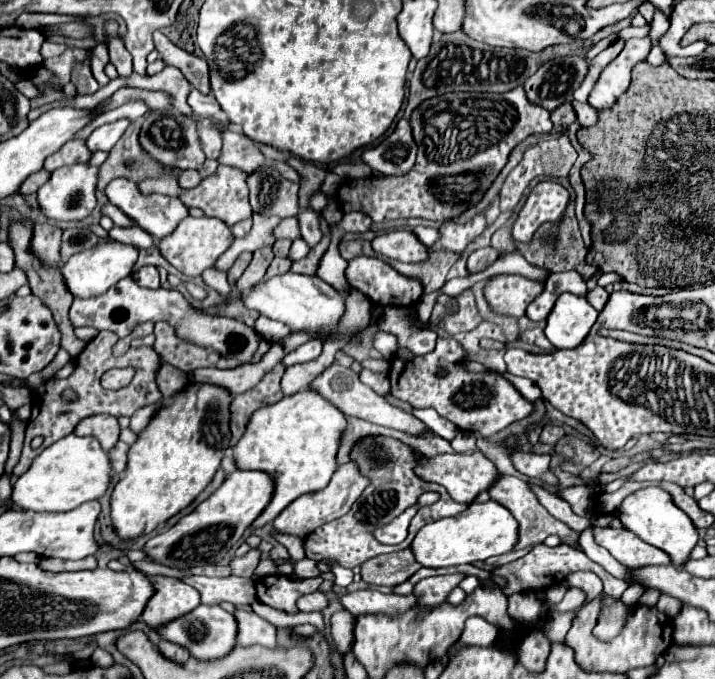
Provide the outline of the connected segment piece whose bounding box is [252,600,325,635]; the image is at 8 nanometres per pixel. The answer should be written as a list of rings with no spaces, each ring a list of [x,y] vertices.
[[[260,601],[252,604],[253,611],[261,618],[269,621],[277,628],[294,627],[304,623],[313,623],[321,635],[325,635],[325,621],[323,613],[295,613],[289,614],[275,610]]]

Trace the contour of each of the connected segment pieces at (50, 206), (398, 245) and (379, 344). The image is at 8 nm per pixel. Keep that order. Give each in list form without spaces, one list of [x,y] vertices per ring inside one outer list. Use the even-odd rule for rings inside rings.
[[[85,163],[67,165],[51,173],[49,181],[37,191],[37,203],[47,219],[61,225],[77,225],[83,223],[97,205],[95,187],[97,187],[97,167],[89,167]]]
[[[413,231],[381,233],[371,241],[371,245],[375,253],[403,263],[423,263],[429,259],[429,249],[417,239]]]
[[[377,331],[375,333],[375,339],[373,339],[373,347],[385,357],[385,359],[391,359],[397,351],[397,339],[391,335],[391,333],[385,333],[385,331]]]

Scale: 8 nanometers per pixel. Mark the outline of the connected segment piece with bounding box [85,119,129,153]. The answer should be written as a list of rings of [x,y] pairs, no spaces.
[[[119,119],[115,123],[109,123],[109,125],[101,125],[97,127],[85,141],[87,149],[93,153],[93,151],[111,151],[111,147],[119,141],[119,137],[125,133],[129,121],[127,119]]]

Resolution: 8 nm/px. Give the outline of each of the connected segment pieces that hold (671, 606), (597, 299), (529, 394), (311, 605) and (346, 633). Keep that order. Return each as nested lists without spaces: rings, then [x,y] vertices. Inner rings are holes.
[[[661,593],[661,597],[659,597],[659,601],[657,601],[657,605],[655,605],[655,607],[657,607],[659,611],[667,613],[669,617],[675,617],[675,615],[681,611],[683,603],[681,603],[677,597],[669,595],[669,593]]]
[[[595,287],[593,291],[587,293],[587,301],[589,301],[597,311],[601,311],[601,309],[605,307],[607,299],[609,299],[609,293],[607,293],[603,287]]]
[[[501,373],[513,387],[517,387],[517,391],[525,397],[525,399],[529,399],[529,401],[535,401],[535,399],[541,399],[541,391],[529,381],[529,379],[523,379],[523,377],[515,377],[515,375],[511,375],[511,373]]]
[[[315,591],[315,593],[303,595],[297,601],[297,607],[299,607],[299,611],[323,611],[327,607],[327,603],[329,603],[327,597],[321,591]]]
[[[344,609],[335,612],[330,619],[332,638],[343,654],[352,649],[354,621],[354,616],[351,619],[351,613]]]

